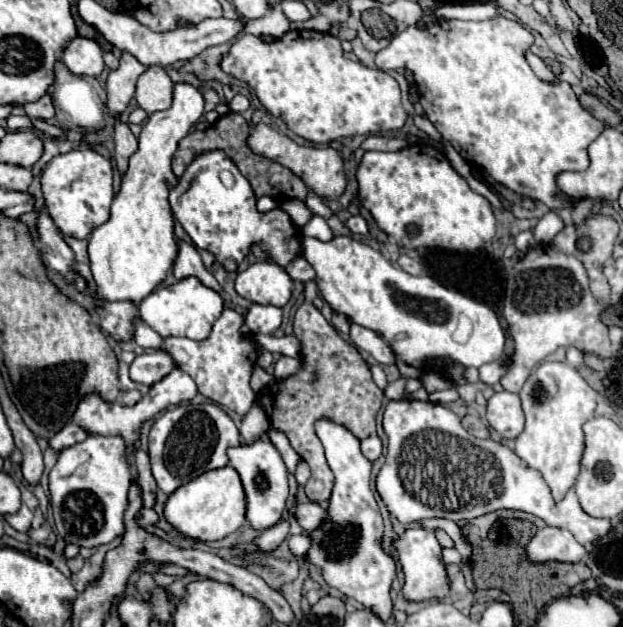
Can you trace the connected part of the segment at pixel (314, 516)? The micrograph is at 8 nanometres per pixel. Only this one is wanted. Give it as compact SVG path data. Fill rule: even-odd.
M297 503L293 517L297 519L297 523L303 527L303 531L313 531L317 529L323 519L325 519L325 509L317 503Z

